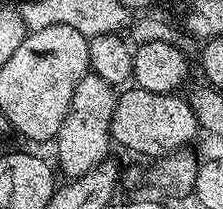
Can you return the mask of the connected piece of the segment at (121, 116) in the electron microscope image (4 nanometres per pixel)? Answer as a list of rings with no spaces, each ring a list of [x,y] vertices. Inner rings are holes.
[[[127,88],[118,95],[116,108],[111,121],[111,141],[116,147],[124,146],[135,154],[144,154],[147,160],[163,158],[167,154],[175,154],[180,148],[188,145],[187,141],[194,136],[196,120],[193,108],[186,97],[178,93],[162,94],[161,92],[145,92],[138,88]]]

